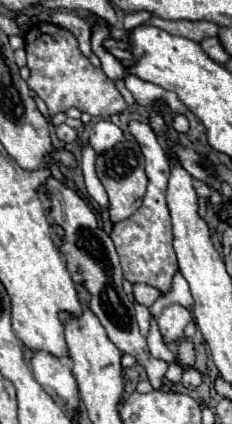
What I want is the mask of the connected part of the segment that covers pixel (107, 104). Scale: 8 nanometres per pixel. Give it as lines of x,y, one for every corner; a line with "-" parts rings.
34,23
26,33
26,55
30,67
28,87
48,105
50,117
70,107
78,107
92,117
110,117
126,109
114,81
110,81
102,69
94,67
78,51
76,37
66,29
52,23

